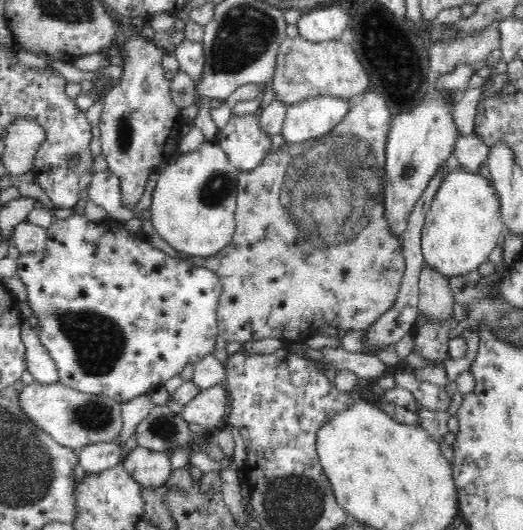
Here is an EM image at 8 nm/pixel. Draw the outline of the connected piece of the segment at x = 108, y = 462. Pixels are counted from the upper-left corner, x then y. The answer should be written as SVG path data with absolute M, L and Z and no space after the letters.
M113 439L108 443L95 443L83 447L78 451L79 463L87 474L100 474L110 467L120 463L122 445Z

